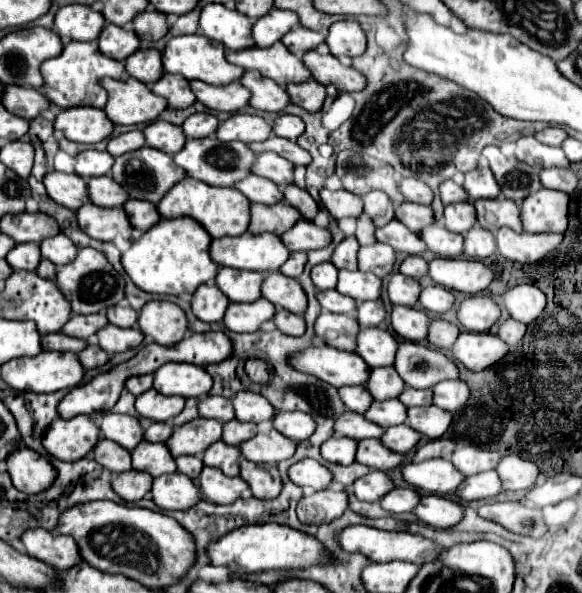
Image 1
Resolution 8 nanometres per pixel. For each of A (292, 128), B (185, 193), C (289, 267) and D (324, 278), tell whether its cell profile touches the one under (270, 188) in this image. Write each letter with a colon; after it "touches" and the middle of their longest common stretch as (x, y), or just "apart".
A: apart
B: touches (241, 193)
C: apart
D: apart

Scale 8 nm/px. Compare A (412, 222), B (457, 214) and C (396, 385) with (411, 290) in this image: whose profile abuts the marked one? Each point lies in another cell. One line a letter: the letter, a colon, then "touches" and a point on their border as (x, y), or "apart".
A: apart
B: apart
C: apart

